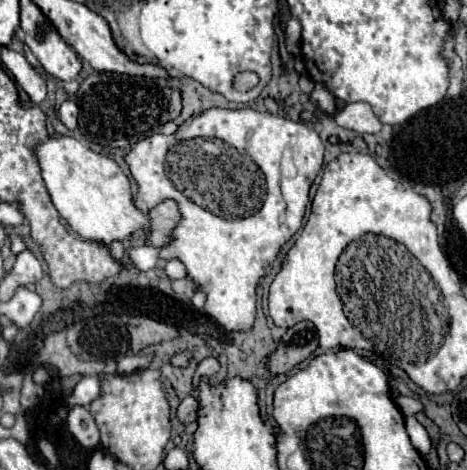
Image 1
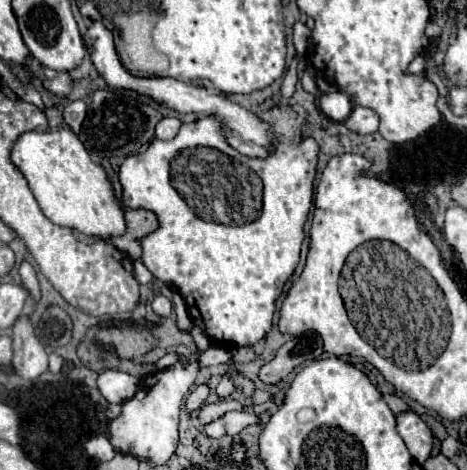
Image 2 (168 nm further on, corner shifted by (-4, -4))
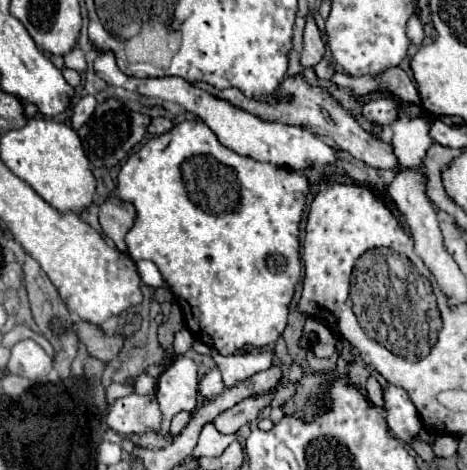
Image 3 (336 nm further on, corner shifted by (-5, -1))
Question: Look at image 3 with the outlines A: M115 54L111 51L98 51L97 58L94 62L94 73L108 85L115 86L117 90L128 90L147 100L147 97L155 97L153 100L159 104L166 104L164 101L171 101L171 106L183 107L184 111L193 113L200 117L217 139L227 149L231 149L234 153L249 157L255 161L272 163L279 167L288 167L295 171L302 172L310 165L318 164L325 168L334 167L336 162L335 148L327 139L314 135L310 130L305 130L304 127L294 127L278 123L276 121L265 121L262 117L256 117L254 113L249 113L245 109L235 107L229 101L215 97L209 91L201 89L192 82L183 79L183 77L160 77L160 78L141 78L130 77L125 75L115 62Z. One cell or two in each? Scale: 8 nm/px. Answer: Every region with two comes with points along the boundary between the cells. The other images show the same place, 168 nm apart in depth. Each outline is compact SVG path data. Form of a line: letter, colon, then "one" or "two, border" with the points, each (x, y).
A: one

